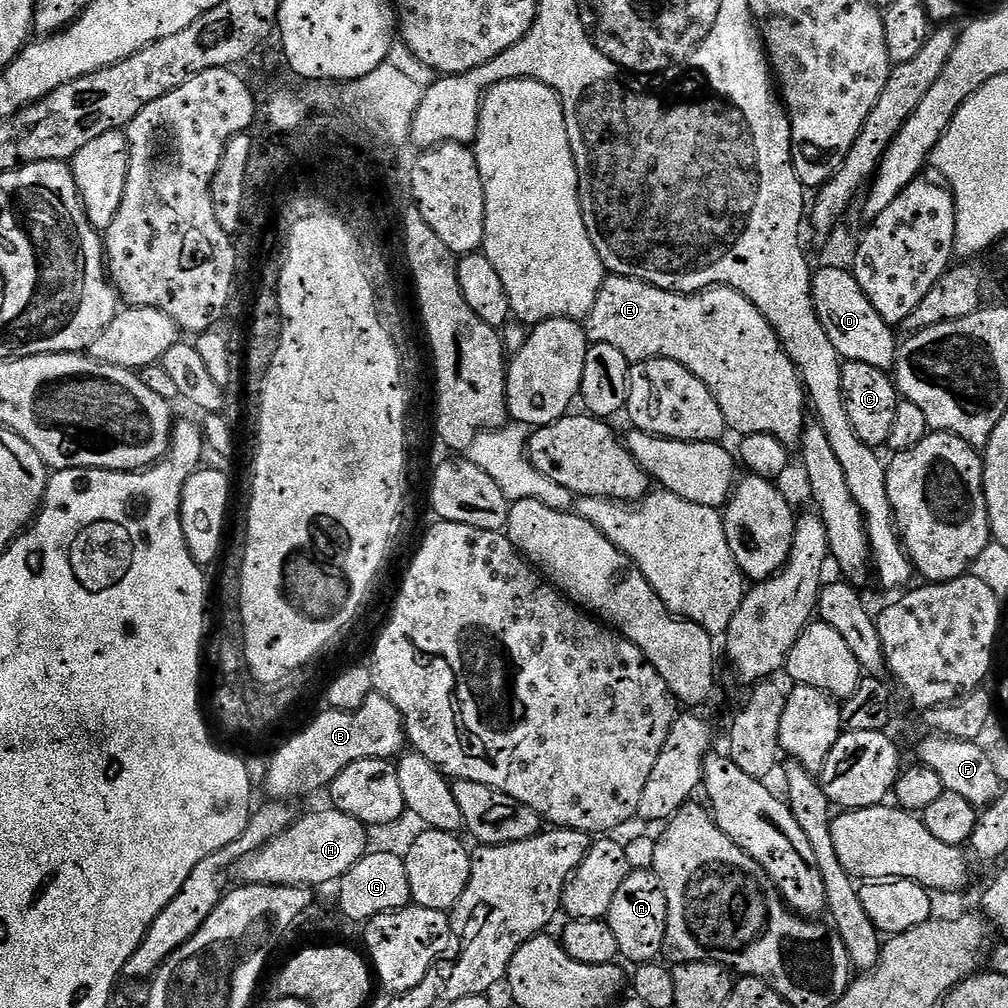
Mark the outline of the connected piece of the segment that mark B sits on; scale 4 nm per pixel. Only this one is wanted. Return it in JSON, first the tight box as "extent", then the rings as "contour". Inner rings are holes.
{"extent":[266,694,406,802],"contour":[[[373,694],[370,698],[366,698],[366,702],[362,702],[362,706],[353,712],[333,712],[331,710],[324,710],[321,716],[316,716],[300,733],[297,734],[293,740],[288,740],[280,749],[277,750],[273,756],[268,760],[268,783],[266,785],[266,792],[269,792],[269,797],[275,798],[280,802],[292,802],[295,796],[308,796],[311,792],[316,792],[319,788],[327,789],[331,785],[334,778],[338,778],[338,774],[342,774],[342,770],[346,766],[350,766],[350,762],[362,762],[366,758],[374,758],[375,760],[392,760],[399,757],[406,748],[406,737],[404,735],[404,723],[398,714],[398,710],[386,699],[386,697],[379,694]]]}

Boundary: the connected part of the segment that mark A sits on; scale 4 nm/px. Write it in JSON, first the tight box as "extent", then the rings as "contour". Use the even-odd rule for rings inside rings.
{"extent":[606,870,668,965],"contour":[[[633,870],[626,878],[626,882],[622,882],[606,919],[610,930],[614,930],[620,956],[628,959],[629,965],[651,964],[661,959],[665,951],[668,907],[666,890],[662,890],[662,882],[658,882],[655,872]]]}

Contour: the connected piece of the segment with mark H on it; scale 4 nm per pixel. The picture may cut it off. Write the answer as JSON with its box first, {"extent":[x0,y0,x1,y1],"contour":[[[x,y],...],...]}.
{"extent":[239,807,369,886],"contour":[[[325,807],[325,812],[312,812],[297,819],[278,838],[259,848],[253,856],[239,865],[244,884],[290,884],[293,886],[317,886],[339,881],[354,862],[369,851],[369,829],[358,818],[342,814],[337,808]]]}

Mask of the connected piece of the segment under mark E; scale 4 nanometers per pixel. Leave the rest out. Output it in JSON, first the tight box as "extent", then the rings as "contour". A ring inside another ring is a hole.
{"extent":[586,275,806,445],"contour":[[[609,275],[598,290],[594,310],[590,310],[586,321],[586,331],[591,343],[615,346],[630,362],[669,360],[686,366],[694,378],[706,382],[706,390],[714,394],[714,402],[718,402],[718,410],[722,410],[725,425],[736,434],[774,434],[774,438],[786,445],[799,445],[806,423],[804,385],[770,322],[766,322],[763,314],[741,292],[718,287],[683,296],[681,292],[667,292],[634,278]]]}

